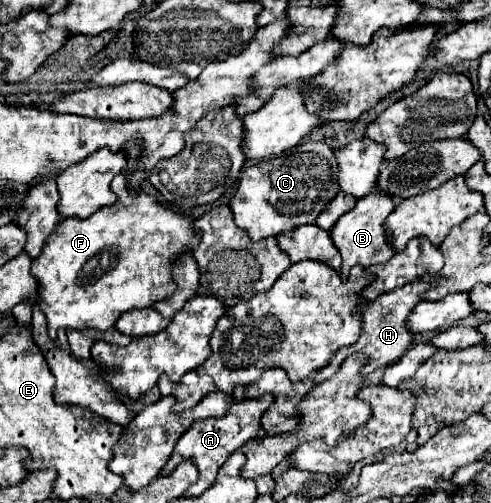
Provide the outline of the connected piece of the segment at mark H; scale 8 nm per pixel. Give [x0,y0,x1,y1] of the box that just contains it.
[355,280,429,374]

